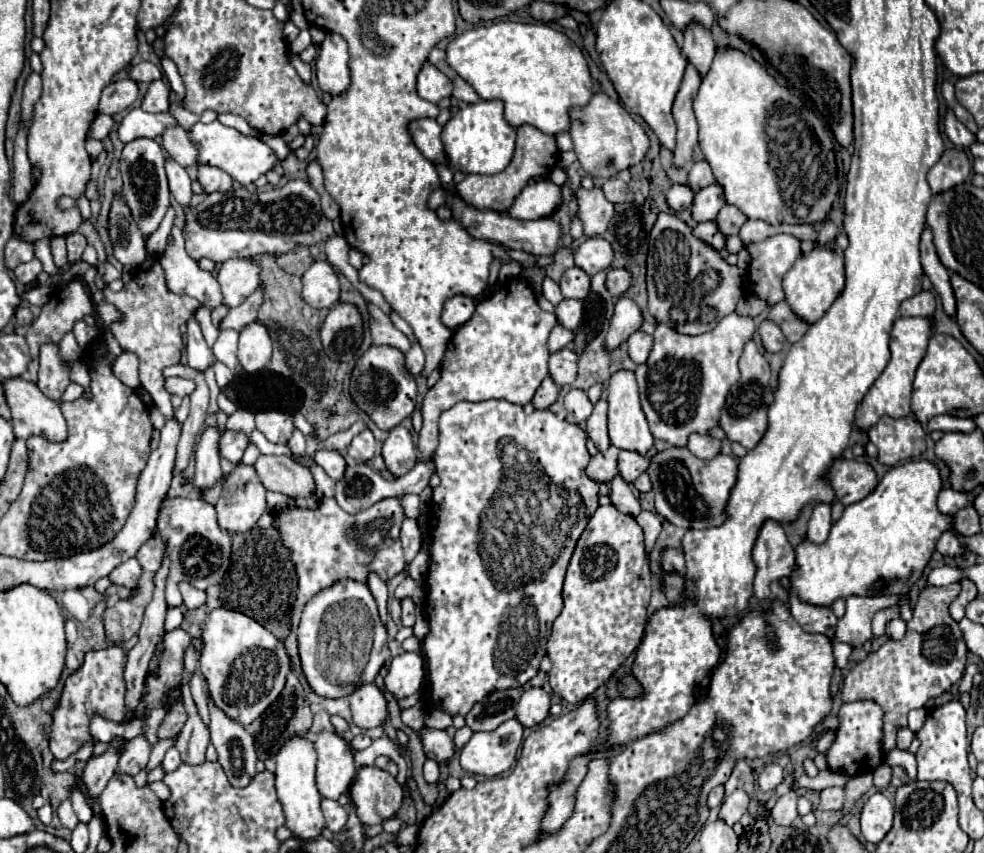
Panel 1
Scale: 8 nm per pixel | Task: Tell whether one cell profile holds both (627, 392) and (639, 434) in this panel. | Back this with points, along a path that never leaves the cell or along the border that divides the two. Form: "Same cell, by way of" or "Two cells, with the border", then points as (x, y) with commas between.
Same cell, by way of (637, 434)

